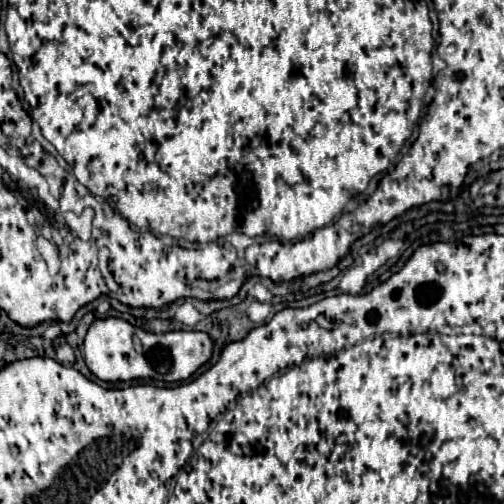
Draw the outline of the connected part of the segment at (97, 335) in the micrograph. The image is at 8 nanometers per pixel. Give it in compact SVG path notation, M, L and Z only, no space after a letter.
M101 318L93 320L85 340L83 356L87 368L103 382L153 378L163 382L187 380L199 366L203 366L213 352L213 342L205 332L165 332L153 334L143 328L131 326L121 318Z

